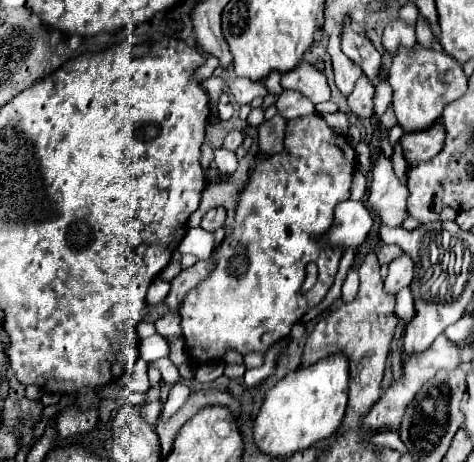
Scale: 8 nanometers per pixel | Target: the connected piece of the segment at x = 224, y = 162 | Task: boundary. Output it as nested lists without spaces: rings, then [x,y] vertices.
[[[218,148],[214,152],[214,162],[218,166],[218,170],[224,174],[224,176],[232,176],[238,168],[238,162],[236,162],[236,154],[234,152],[228,152],[228,150],[222,150]]]

